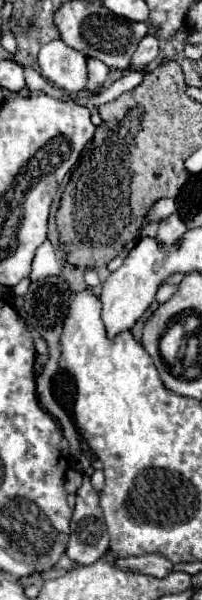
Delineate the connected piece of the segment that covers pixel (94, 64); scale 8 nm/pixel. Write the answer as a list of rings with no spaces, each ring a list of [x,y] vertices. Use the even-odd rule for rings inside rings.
[[[87,59],[87,69],[89,69],[89,81],[87,81],[87,91],[97,93],[105,87],[109,67],[97,59]]]

